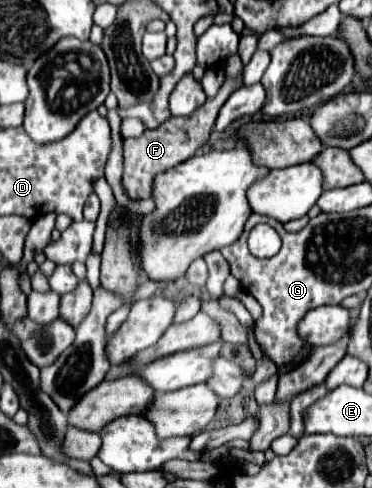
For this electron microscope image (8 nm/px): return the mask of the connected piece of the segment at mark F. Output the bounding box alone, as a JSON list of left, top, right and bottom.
[122,78,242,200]

